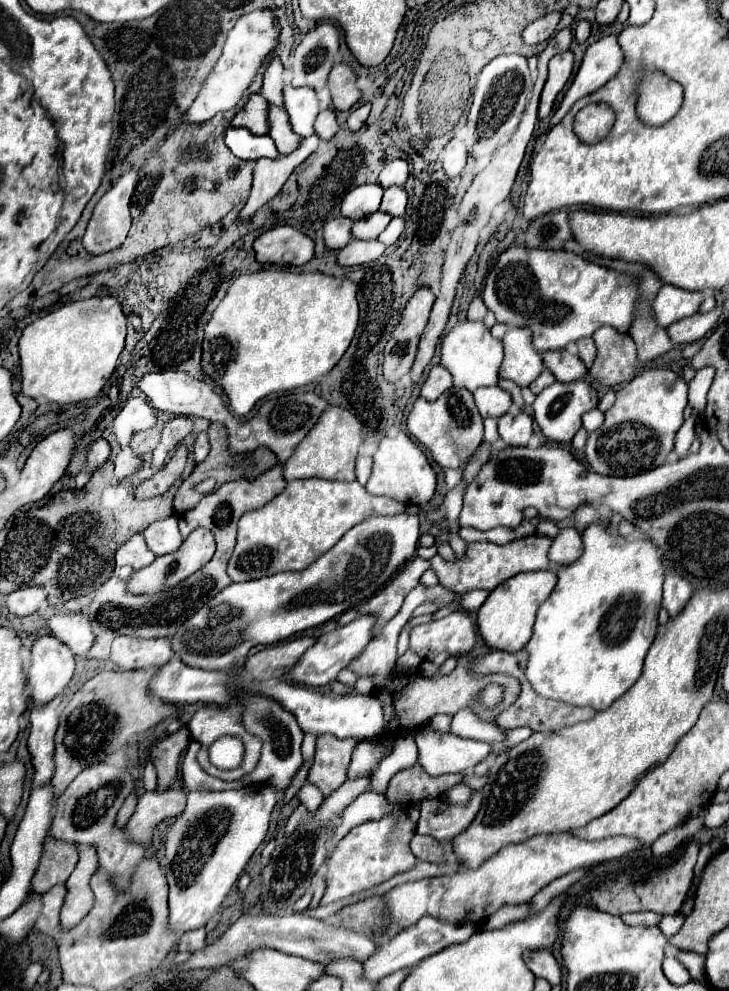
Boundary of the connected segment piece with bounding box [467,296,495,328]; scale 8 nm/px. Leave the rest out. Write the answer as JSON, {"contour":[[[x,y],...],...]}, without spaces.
{"contour":[[[475,296],[473,298],[473,302],[469,304],[469,310],[467,310],[467,320],[481,320],[481,322],[485,322],[489,328],[495,324],[495,316],[491,314],[491,310],[487,310],[485,308],[485,304],[483,304],[483,300],[481,300],[481,296]]]}

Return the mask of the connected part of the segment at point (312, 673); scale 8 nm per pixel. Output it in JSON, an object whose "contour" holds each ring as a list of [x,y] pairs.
{"contour":[[[359,616],[355,622],[347,626],[339,626],[333,632],[327,632],[317,638],[317,642],[299,658],[299,662],[283,676],[295,684],[305,684],[305,686],[325,686],[337,678],[337,674],[357,656],[361,650],[367,646],[367,642],[373,638],[373,616]]]}

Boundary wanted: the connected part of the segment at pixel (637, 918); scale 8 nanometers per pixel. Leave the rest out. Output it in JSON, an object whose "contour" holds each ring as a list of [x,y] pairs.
{"contour":[[[627,912],[627,914],[621,914],[621,918],[627,924],[643,924],[643,926],[657,926],[661,920],[661,916],[653,912]]]}

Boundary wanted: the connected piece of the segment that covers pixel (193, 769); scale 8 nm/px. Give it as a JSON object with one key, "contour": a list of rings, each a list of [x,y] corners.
{"contour":[[[181,766],[181,778],[185,790],[225,790],[225,782],[221,782],[219,778],[203,778],[201,766]]]}

